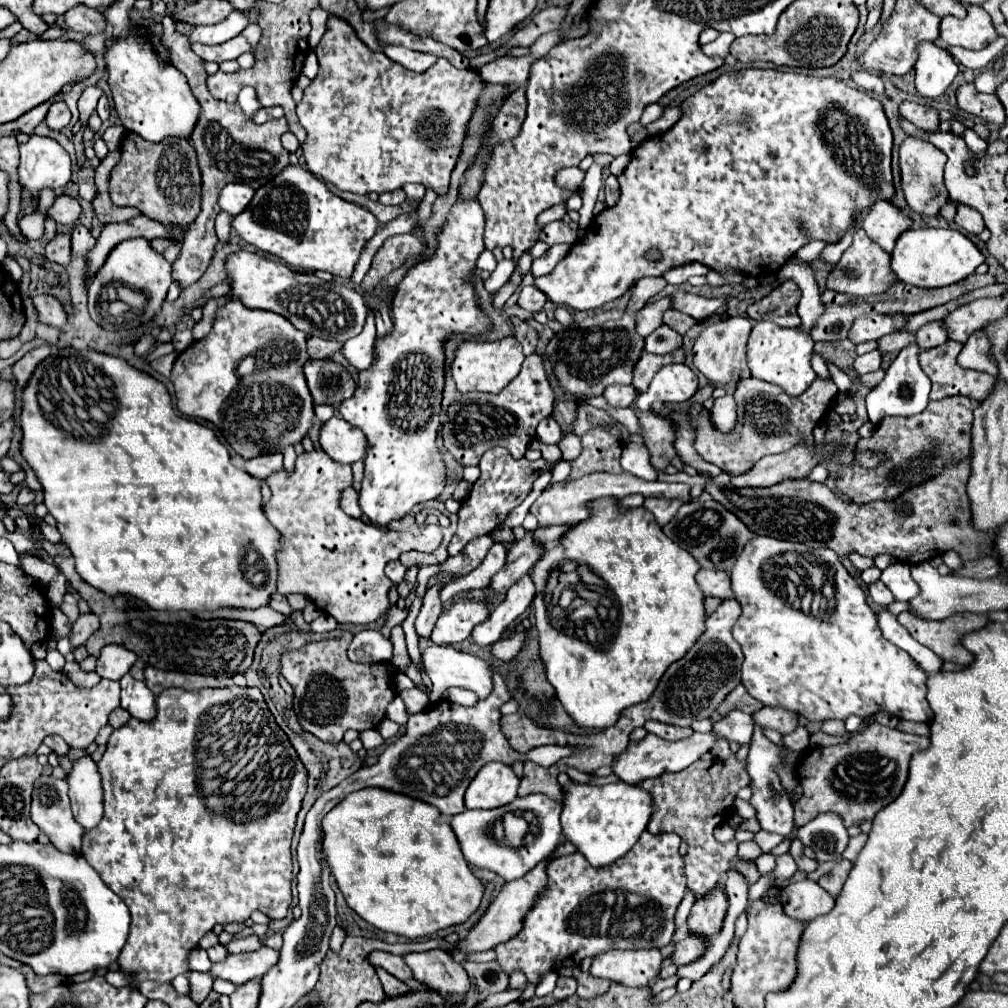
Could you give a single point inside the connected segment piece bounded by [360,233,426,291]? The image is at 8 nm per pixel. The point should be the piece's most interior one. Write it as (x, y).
(396, 250)

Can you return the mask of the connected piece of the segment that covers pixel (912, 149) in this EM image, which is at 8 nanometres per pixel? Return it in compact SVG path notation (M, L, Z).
M906 137L906 141L900 145L900 175L902 175L900 185L904 191L906 205L912 211L916 211L920 215L936 217L940 213L940 209L946 205L948 191L946 191L944 181L942 181L944 165L946 165L944 151L940 151L930 141L924 141L918 137Z

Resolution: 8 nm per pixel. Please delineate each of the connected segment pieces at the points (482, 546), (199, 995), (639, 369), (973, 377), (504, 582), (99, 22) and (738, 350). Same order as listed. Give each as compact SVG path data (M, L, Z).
M484 535L480 539L472 539L472 543L468 543L464 547L464 551L460 551L454 557L448 557L444 563L420 567L420 571L418 571L418 583L426 585L430 577L440 577L440 575L448 575L448 573L468 575L470 571L474 571L484 561L484 557L486 557L488 549L492 547L492 543L494 541L488 535Z
M190 971L188 975L190 979L190 999L194 1003L202 1003L206 999L206 995L212 989L212 979L208 973L200 973L200 971Z
M644 351L638 359L638 363L634 365L634 381L632 385L638 391L646 391L652 377L660 371L660 367L668 365L668 363L684 363L684 351L674 351L668 355L652 355L648 351Z
M948 339L944 345L920 353L920 365L932 381L930 399L944 399L948 395L966 395L976 401L984 399L992 391L992 375L960 367L954 345L962 343Z
M526 533L524 539L516 541L506 557L506 565L500 573L494 575L490 589L494 593L506 593L520 577L524 577L530 567L536 563L536 559L544 553L544 549L532 539L530 533Z
M78 5L78 7L72 7L68 9L64 15L62 15L64 23L68 29L72 31L78 31L78 33L102 33L106 23L104 23L104 17L100 15L98 9L90 9L86 5Z
M730 317L724 321L710 321L706 323L704 331L694 343L694 367L706 375L716 385L726 385L730 381L740 381L750 377L748 365L746 365L746 341L748 331L752 329L752 321L748 317Z

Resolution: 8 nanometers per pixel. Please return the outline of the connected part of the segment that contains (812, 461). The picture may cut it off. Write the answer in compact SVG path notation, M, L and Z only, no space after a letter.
M814 443L810 447L796 445L786 453L762 457L752 467L752 471L732 477L730 485L732 487L772 487L788 477L804 479L818 461L820 457L814 457Z

